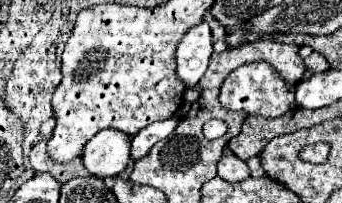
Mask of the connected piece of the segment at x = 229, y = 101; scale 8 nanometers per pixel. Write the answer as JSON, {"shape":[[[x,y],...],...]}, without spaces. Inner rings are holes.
{"shape":[[[253,62],[247,66],[239,66],[227,76],[221,88],[221,104],[227,110],[235,110],[235,112],[243,110],[251,116],[263,114],[265,118],[277,118],[283,116],[287,110],[295,108],[295,86],[283,82],[275,74],[275,70],[267,66],[267,62]]]}

